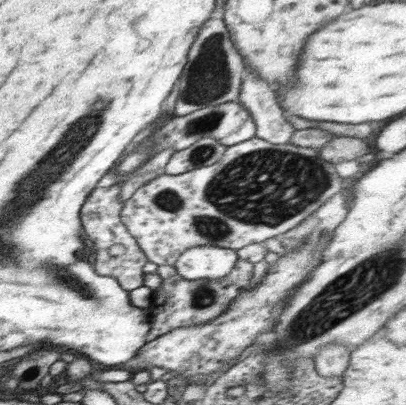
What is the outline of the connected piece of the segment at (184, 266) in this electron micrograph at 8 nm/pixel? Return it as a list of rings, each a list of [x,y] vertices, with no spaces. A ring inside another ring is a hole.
[[[193,246],[183,251],[174,266],[186,280],[218,280],[232,272],[239,259],[236,251],[219,246]]]

